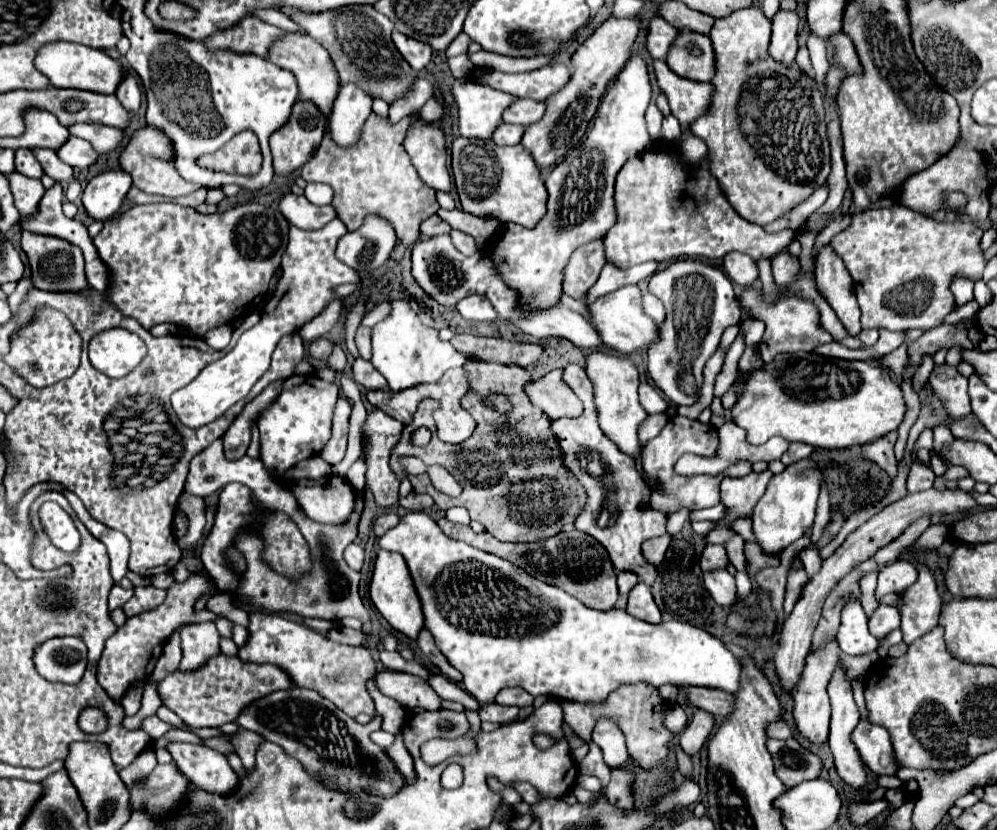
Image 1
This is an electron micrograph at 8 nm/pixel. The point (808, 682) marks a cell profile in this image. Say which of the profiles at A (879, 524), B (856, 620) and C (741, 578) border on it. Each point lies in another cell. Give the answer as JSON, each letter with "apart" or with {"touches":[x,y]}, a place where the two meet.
{"A":{"touches":[802,670]},"B":{"touches":[850,654]},"C":"apart"}

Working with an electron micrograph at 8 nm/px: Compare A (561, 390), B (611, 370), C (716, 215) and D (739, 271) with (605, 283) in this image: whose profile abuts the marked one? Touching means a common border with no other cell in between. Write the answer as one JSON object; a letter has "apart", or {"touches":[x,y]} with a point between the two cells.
{"A":"apart","B":"apart","C":{"touches":[633,265]},"D":"apart"}

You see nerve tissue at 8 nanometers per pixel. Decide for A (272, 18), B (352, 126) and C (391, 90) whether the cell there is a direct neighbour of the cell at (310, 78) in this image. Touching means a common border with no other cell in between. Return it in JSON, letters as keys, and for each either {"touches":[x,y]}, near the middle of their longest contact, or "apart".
{"A":{"touches":[292,32]},"B":{"touches":[333,101]},"C":{"touches":[327,52]}}

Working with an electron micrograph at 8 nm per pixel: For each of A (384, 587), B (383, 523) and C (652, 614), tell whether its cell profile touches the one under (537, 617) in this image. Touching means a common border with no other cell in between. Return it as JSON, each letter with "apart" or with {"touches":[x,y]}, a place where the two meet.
{"A":{"touches":[411,578]},"B":{"touches":[385,532]},"C":{"touches":[641,620]}}

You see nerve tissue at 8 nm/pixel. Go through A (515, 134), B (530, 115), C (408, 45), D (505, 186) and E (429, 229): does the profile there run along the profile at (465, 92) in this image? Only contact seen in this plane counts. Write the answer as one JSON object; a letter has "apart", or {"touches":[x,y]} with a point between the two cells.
{"A":{"touches":[495,129]},"B":{"touches":[507,107]},"C":"apart","D":{"touches":[475,137]},"E":"apart"}

